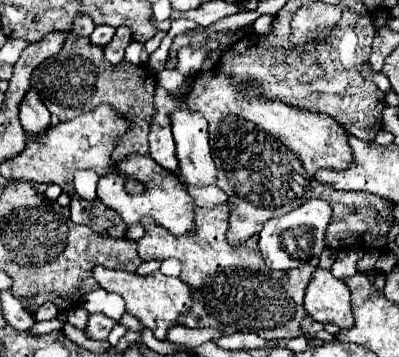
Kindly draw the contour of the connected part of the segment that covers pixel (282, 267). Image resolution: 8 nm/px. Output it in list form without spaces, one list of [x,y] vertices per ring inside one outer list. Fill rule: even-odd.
[[[310,199],[298,209],[290,211],[288,215],[266,221],[258,241],[258,247],[266,265],[274,271],[286,271],[286,269],[294,269],[308,263],[312,257],[318,257],[324,251],[324,231],[328,227],[330,213],[332,211],[326,201]]]

